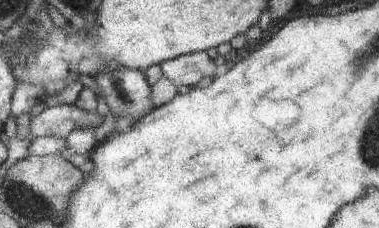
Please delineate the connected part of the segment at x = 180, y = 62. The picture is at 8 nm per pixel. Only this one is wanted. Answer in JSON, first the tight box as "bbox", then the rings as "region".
{"bbox":[160,51,217,90],"region":[[[206,51],[162,62],[160,68],[163,77],[183,90],[192,90],[192,86],[196,86],[204,77],[214,79],[217,70],[214,60],[209,58]]]}

